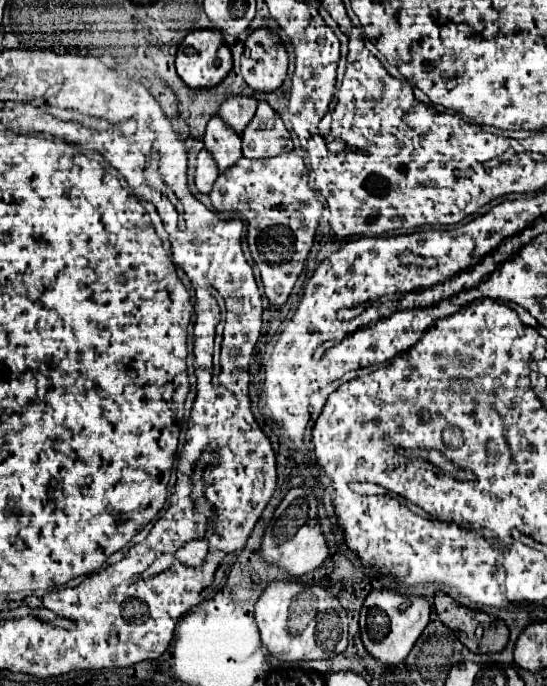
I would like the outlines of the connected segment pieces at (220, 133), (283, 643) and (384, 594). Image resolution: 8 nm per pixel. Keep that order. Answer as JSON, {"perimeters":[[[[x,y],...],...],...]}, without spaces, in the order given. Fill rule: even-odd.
{"perimeters":[[[[213,115],[213,119],[207,123],[205,147],[215,157],[221,173],[243,155],[241,153],[241,137],[231,127],[225,127],[221,123],[219,115]]],[[[271,581],[269,587],[263,591],[263,595],[257,601],[255,607],[255,621],[257,627],[261,631],[261,639],[263,645],[269,649],[269,653],[273,657],[277,657],[279,661],[305,661],[305,659],[331,659],[339,653],[345,651],[347,647],[347,611],[343,609],[343,605],[339,603],[339,599],[321,589],[317,599],[319,599],[319,607],[317,607],[317,615],[309,621],[309,625],[301,631],[301,633],[293,633],[289,629],[289,607],[291,607],[291,595],[299,595],[301,591],[305,591],[307,585],[299,583],[299,581]]],[[[389,589],[371,591],[361,609],[361,639],[365,643],[365,649],[377,661],[387,665],[405,661],[421,631],[429,623],[429,613],[431,601],[427,597],[409,597]]]]}

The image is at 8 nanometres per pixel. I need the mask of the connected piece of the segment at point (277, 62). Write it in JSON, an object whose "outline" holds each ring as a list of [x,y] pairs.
{"outline":[[[261,27],[247,35],[241,73],[251,89],[275,91],[287,77],[289,55],[279,35]]]}

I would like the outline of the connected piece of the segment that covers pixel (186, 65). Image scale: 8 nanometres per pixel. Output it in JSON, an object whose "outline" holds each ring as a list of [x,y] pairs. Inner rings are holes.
{"outline":[[[197,29],[187,33],[187,37],[181,41],[179,49],[177,49],[177,73],[179,77],[193,89],[209,89],[215,87],[217,83],[221,83],[225,79],[225,75],[231,71],[233,59],[231,59],[231,49],[227,45],[227,41],[223,39],[223,35],[219,31],[213,29]]]}

